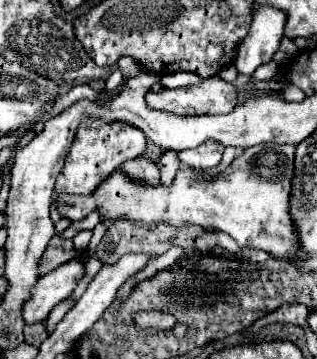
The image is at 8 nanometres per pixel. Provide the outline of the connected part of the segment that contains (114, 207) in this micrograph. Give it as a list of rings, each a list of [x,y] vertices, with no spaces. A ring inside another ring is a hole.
[[[257,145],[245,149],[245,153],[219,173],[215,179],[197,177],[197,169],[179,169],[171,187],[165,185],[141,185],[131,181],[123,173],[113,173],[101,187],[89,197],[65,195],[57,197],[55,207],[69,221],[81,221],[93,209],[99,209],[105,219],[131,219],[145,225],[167,223],[173,227],[199,225],[213,227],[231,235],[241,247],[263,249],[277,259],[295,259],[301,255],[297,247],[297,233],[289,217],[289,187],[293,177],[295,145]]]

